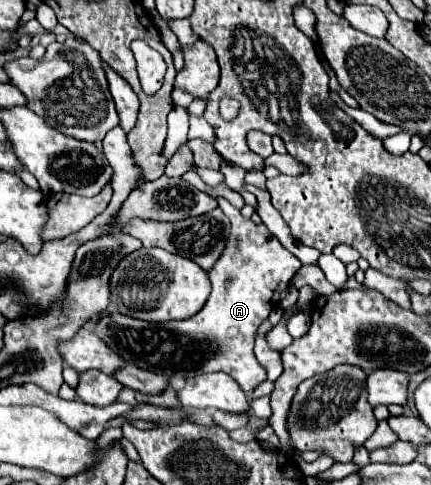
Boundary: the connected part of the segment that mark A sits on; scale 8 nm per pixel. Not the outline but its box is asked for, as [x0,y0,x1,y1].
[94,197,302,393]

